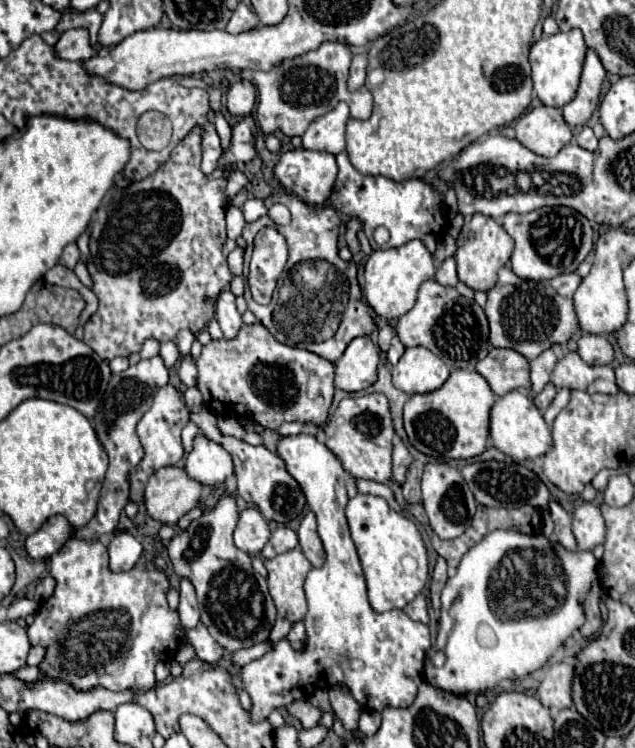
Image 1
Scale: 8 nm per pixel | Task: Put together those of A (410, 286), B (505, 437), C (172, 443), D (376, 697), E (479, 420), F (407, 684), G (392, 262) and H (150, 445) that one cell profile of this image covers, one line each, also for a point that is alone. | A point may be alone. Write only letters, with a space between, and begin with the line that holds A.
A G
B
C H
D F
E

